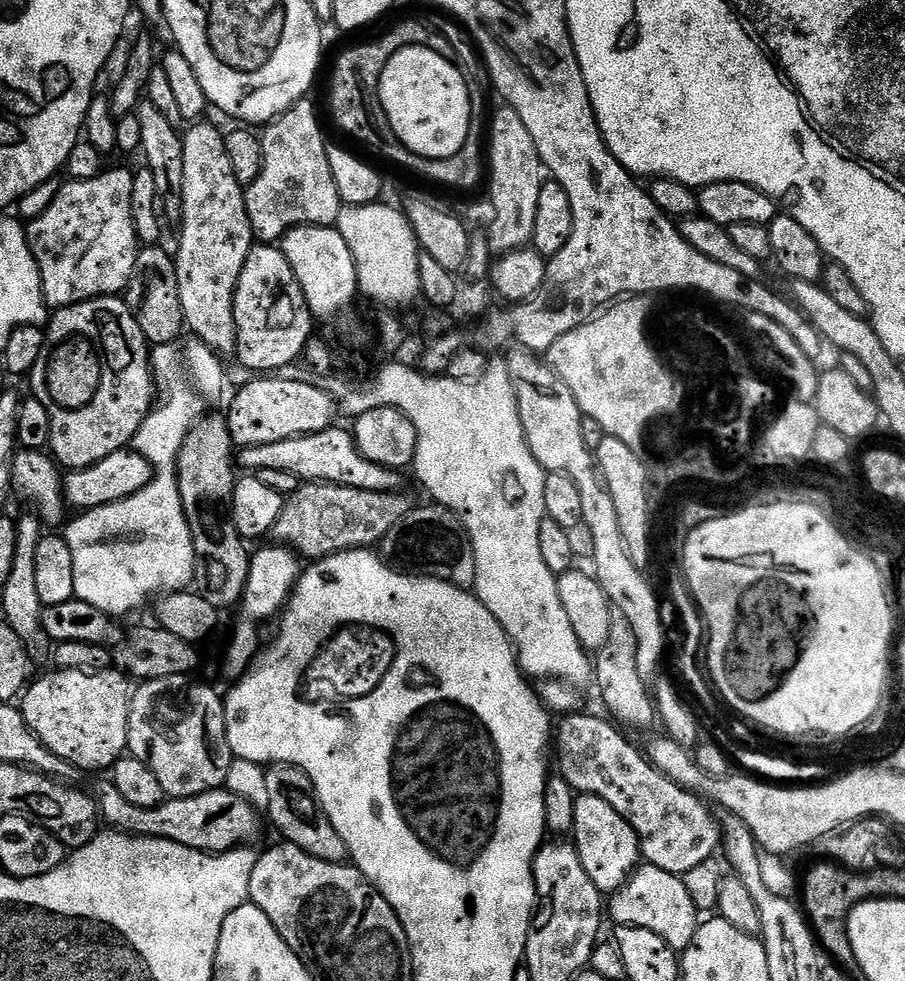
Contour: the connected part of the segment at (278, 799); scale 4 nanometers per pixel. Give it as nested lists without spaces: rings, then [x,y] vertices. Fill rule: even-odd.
[[[272,766],[265,771],[268,803],[266,811],[272,824],[281,832],[287,843],[306,850],[314,858],[322,858],[326,862],[343,864],[349,859],[346,842],[338,830],[326,818],[322,818],[320,803],[316,797],[316,787],[310,782],[305,772],[291,766]]]

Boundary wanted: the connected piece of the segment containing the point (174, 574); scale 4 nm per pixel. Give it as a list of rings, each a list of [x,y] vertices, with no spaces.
[[[188,338],[183,344],[184,348],[180,348],[179,343],[157,344],[150,352],[154,379],[163,395],[144,419],[144,424],[136,435],[134,448],[152,463],[152,481],[130,498],[101,508],[81,511],[77,515],[80,517],[72,524],[70,543],[74,554],[75,599],[90,602],[90,606],[107,612],[112,618],[124,616],[127,612],[142,607],[157,594],[187,589],[196,575],[196,551],[192,545],[190,526],[186,522],[180,487],[176,481],[176,459],[182,450],[182,442],[186,442],[188,432],[205,415],[204,400],[216,400],[223,394],[225,361],[210,346],[206,346],[206,342]]]

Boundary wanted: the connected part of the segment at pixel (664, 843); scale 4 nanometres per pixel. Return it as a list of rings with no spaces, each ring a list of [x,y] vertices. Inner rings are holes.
[[[568,714],[563,717],[564,720],[555,725],[554,728],[554,764],[558,767],[558,775],[561,776],[568,785],[572,787],[577,793],[587,794],[590,796],[597,796],[602,798],[606,802],[610,802],[610,806],[614,806],[614,810],[618,810],[618,814],[622,814],[622,818],[626,818],[626,822],[630,822],[630,826],[639,834],[640,836],[640,855],[645,861],[654,866],[658,866],[662,870],[666,870],[670,874],[679,876],[683,878],[686,873],[690,870],[694,870],[694,866],[702,866],[702,862],[713,859],[721,851],[722,848],[722,833],[720,831],[720,826],[717,817],[714,815],[712,817],[713,809],[709,807],[707,803],[701,797],[697,796],[694,792],[688,792],[682,786],[678,786],[674,781],[670,779],[669,776],[664,775],[664,773],[659,772],[653,764],[648,761],[647,755],[643,751],[640,752],[623,736],[621,729],[617,727],[611,719],[605,718],[603,720],[600,716],[584,716],[585,714]]]

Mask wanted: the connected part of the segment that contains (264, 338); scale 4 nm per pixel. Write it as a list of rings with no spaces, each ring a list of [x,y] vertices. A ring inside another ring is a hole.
[[[268,242],[257,243],[246,258],[246,266],[242,266],[242,274],[238,278],[238,286],[234,294],[234,322],[236,323],[235,359],[240,359],[252,374],[276,374],[279,368],[288,368],[296,359],[305,355],[308,341],[313,339],[312,323],[314,317],[306,302],[306,294],[302,294],[302,286],[284,257],[279,247]]]

